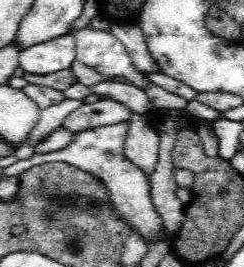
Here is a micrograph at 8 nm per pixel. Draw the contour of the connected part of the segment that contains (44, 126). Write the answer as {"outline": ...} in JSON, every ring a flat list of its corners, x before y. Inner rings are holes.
{"outline":[[65,98,61,103,57,103,57,105,41,109,40,121,35,125,35,129,29,133,29,139,27,139,30,141,30,145,37,147,37,145,45,141,51,133,63,126,63,121,65,121,65,117,69,113,79,109,83,104,84,100,82,99]]}

